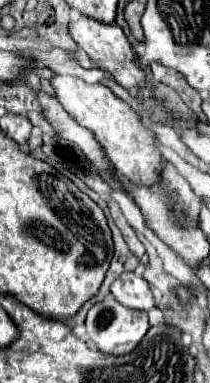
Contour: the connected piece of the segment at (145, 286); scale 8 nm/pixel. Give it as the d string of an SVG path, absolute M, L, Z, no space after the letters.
M121 273L111 285L111 293L121 305L129 309L149 311L153 307L149 283L143 277L137 277L135 273Z

